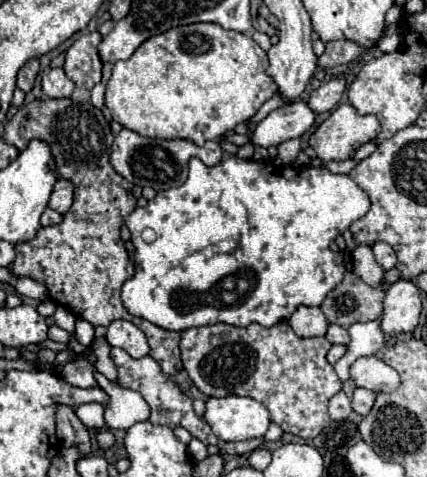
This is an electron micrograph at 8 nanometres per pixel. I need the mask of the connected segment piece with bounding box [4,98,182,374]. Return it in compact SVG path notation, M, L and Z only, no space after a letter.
M70 98L34 100L26 106L20 106L18 112L12 116L12 120L8 120L8 124L4 128L4 140L8 144L16 146L18 150L22 150L32 138L40 138L40 140L44 140L52 146L54 172L56 172L58 178L70 180L74 184L74 204L64 214L64 220L60 224L46 226L46 228L42 226L32 240L16 246L16 260L8 268L12 272L16 272L18 276L28 276L28 278L42 282L48 288L50 300L54 304L68 308L74 316L88 320L94 328L96 326L108 326L110 322L114 322L118 318L130 320L132 324L136 324L146 334L148 344L152 348L150 356L160 364L162 372L164 374L176 374L182 368L180 350L178 350L180 334L168 332L164 328L150 324L148 320L142 320L142 318L128 314L128 310L122 306L122 300L120 300L120 286L134 274L134 264L130 262L128 252L124 248L124 242L120 238L120 226L124 222L122 214L130 214L138 206L138 198L142 196L142 188L126 182L110 166L108 156L110 156L110 146L112 146L114 134L110 130L108 120L102 114L102 110L94 108L90 102L80 104L80 102L74 102Z

